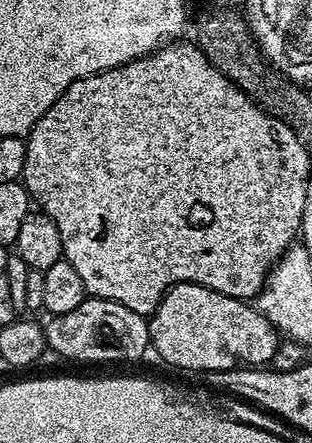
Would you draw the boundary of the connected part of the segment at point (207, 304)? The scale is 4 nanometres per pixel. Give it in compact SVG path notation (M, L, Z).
M184 282L175 284L163 296L148 319L149 341L152 349L169 366L178 366L181 370L234 370L236 366L264 367L275 356L279 335L277 328L263 316L256 305L240 298L223 296L206 286Z

